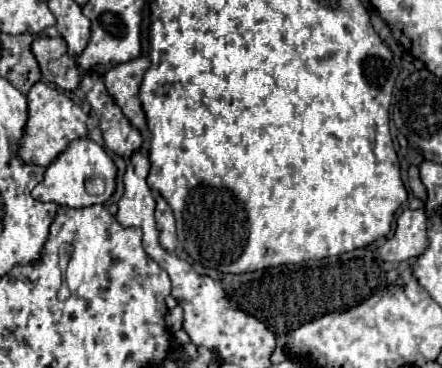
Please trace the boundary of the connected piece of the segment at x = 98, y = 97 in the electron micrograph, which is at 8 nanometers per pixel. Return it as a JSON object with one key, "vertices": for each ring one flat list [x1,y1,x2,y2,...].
{"vertices":[[92,71,84,73,80,89,86,93,92,111,100,119,106,145,120,157,130,157,138,151,142,147,140,131,124,117,116,101,108,95,102,75]]}

